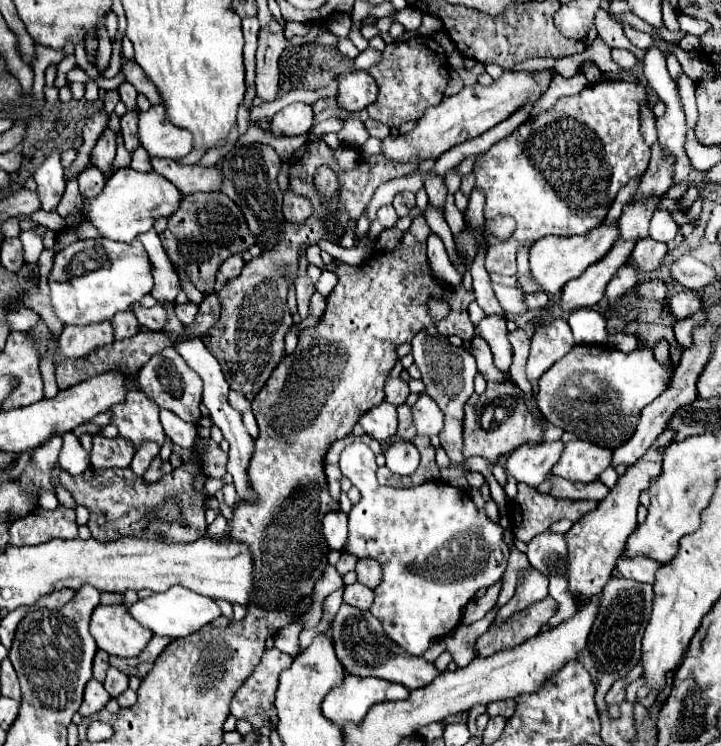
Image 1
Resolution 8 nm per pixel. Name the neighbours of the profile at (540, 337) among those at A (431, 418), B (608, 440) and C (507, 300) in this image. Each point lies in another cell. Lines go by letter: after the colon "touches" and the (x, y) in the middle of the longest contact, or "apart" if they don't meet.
A: apart
B: touches (554, 362)
C: apart

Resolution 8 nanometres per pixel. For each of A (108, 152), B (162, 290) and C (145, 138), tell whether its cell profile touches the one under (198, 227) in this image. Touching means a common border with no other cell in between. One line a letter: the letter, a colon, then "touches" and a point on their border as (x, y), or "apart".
A: apart
B: touches (165, 250)
C: apart

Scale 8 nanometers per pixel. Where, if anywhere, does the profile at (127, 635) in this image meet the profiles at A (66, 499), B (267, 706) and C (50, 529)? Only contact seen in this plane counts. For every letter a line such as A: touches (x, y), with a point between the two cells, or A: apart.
A: apart
B: apart
C: apart

